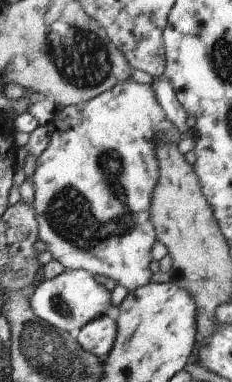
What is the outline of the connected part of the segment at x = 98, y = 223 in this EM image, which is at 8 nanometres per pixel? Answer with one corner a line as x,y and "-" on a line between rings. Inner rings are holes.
127,80
103,91
87,102
56,108
50,122
47,146
35,160
30,176
34,197
31,202
38,238
65,269
83,269
101,274
126,288
127,292
149,283
147,265
156,232
150,221
150,198
158,179
154,139
163,135
172,145
182,138
178,128
166,119
148,84

